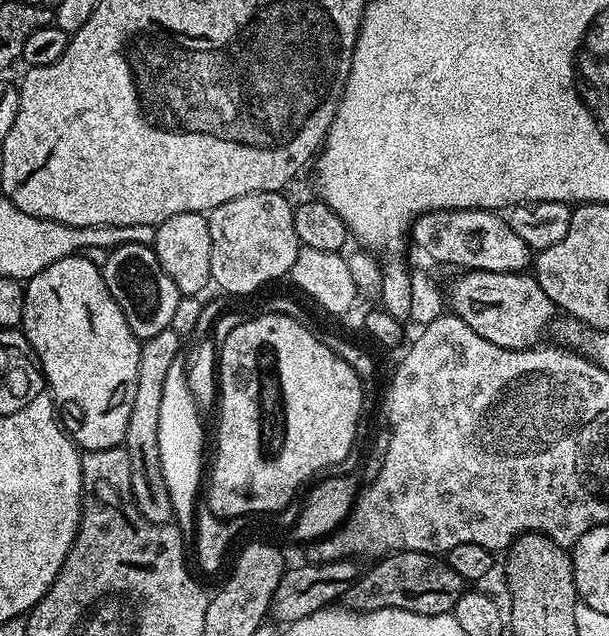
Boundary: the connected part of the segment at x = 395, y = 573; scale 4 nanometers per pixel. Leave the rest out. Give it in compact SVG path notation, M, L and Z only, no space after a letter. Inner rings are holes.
M395 551L379 558L375 567L359 574L358 579L341 597L352 611L404 609L421 615L449 615L456 601L468 590L467 580L446 564L445 558L419 551Z

